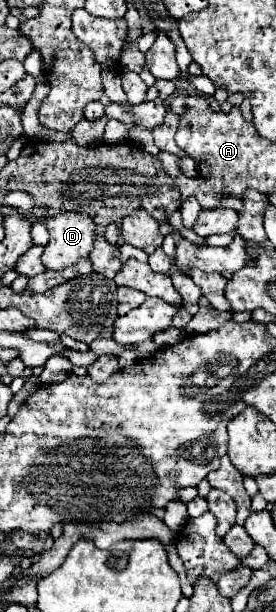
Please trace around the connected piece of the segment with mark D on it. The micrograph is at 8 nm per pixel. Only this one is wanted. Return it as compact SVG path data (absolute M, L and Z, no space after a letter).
M62 211L48 219L46 225L50 231L50 241L42 255L46 269L64 269L90 255L96 237L96 223L92 223L88 215Z

